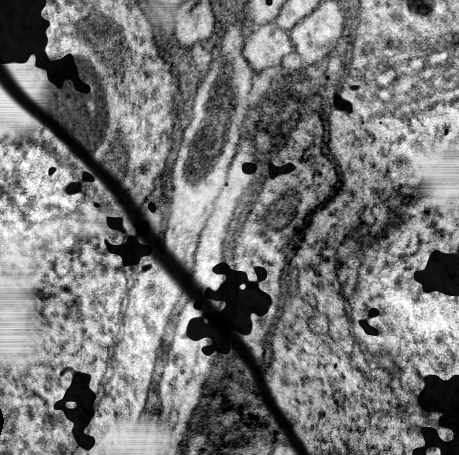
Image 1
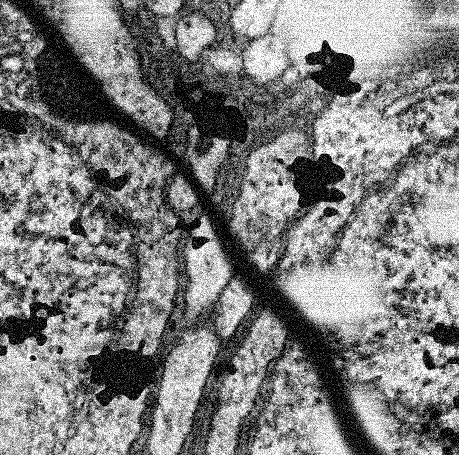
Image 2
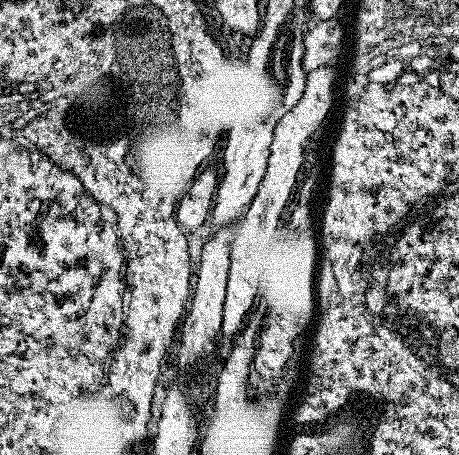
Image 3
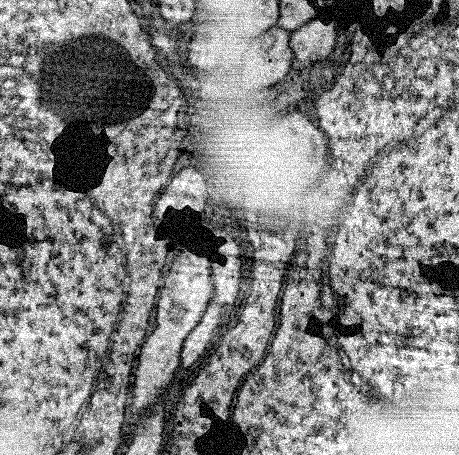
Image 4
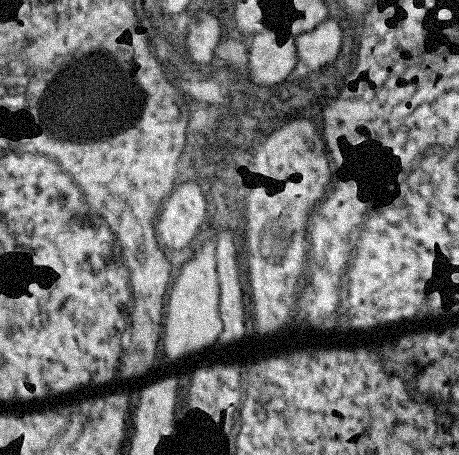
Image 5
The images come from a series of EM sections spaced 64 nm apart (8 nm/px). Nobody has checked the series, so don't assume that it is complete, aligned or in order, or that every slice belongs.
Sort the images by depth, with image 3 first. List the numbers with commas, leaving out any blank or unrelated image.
3, 1, 2, 5, 4

